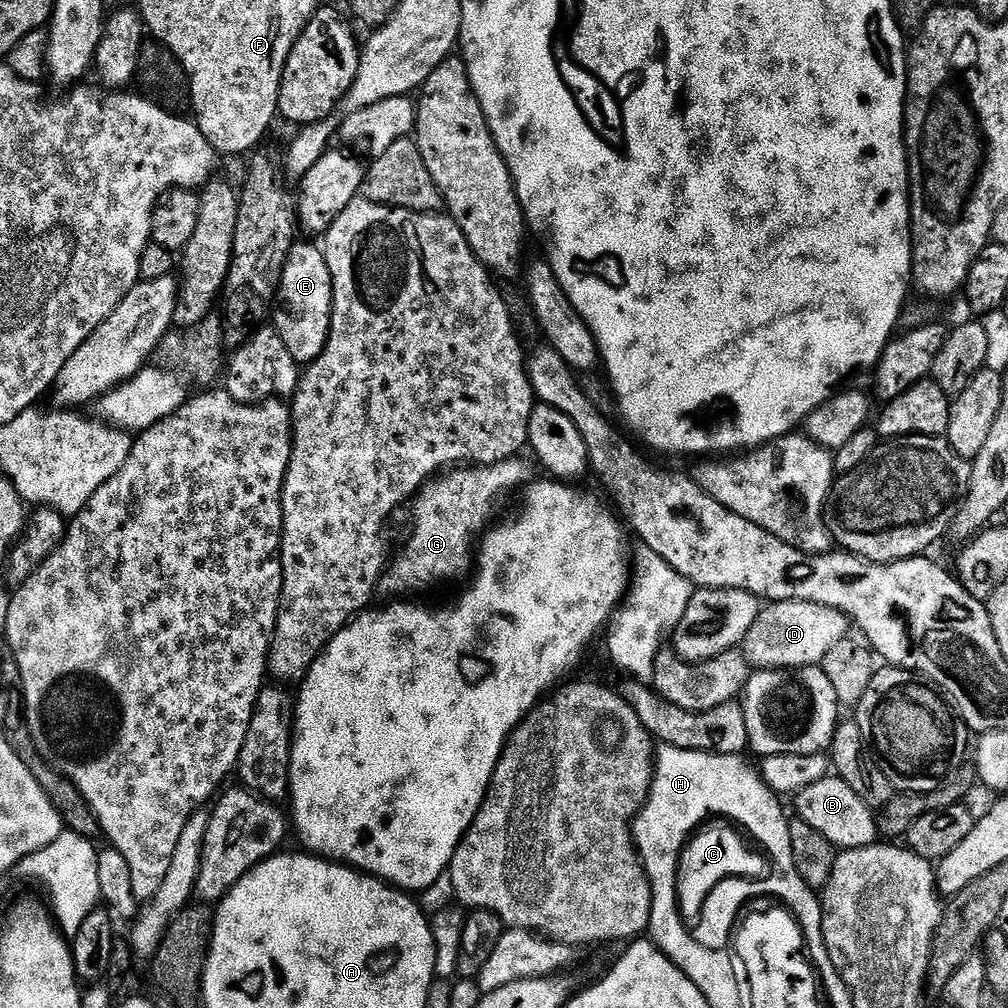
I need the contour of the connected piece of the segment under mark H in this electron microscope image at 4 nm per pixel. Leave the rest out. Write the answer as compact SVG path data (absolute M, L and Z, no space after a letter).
M664 746L655 753L652 787L643 808L631 821L630 831L641 861L652 860L656 868L664 858L670 866L670 856L676 855L674 862L680 862L684 844L692 836L700 836L700 818L714 816L714 812L738 814L746 824L754 818L754 832L762 836L766 824L774 826L776 820L786 819L786 812L780 809L778 801L777 794L740 756L716 756L712 752Z

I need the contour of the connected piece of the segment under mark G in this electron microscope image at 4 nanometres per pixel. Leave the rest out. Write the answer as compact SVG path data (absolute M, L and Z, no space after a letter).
M513 458L497 464L479 466L456 466L429 480L416 493L410 504L410 508L413 508L412 537L408 540L408 549L397 560L395 557L389 563L384 575L380 577L379 591L392 596L388 598L404 598L407 597L404 596L407 592L420 592L431 584L440 584L443 580L456 580L467 568L469 571L474 564L474 541L489 527L488 519L492 516L492 507L495 506L496 499L514 491L515 488L523 489L533 479L531 466L520 459Z

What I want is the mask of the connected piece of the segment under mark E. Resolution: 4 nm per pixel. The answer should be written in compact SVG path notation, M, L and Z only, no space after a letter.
M293 243L279 269L279 280L280 313L274 324L297 365L307 366L322 354L332 329L332 275L323 247L319 243Z

